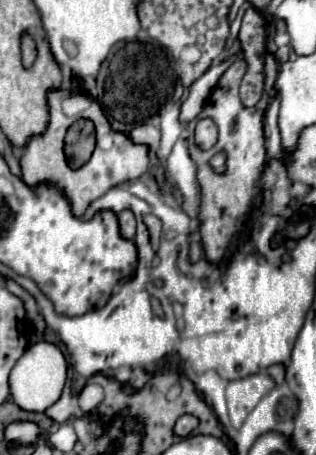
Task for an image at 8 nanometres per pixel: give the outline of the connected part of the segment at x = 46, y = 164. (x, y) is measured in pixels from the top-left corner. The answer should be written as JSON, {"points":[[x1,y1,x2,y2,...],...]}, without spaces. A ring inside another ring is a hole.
{"points":[[62,89,50,90,48,92,48,104,50,104,48,128,42,134,38,134,38,136,34,136,34,138,30,138,26,142,26,146,22,148,20,168,22,168,22,180,28,186,36,186,40,182,50,182,50,184,58,186,66,194,66,198,70,200,74,214,82,216,86,212,86,208,90,206,90,202,94,202,96,198,106,194,112,186,116,186,120,182,126,182,126,180,140,178,148,170,150,160,148,160,148,148,142,146,142,144,136,146,126,134,120,134,120,132,112,130,108,126,108,122,106,122,106,116,104,116,100,104,95,103,90,110,86,109,78,115,78,118,90,119,94,122,96,132,94,154,92,154,92,158,84,166,80,166,78,170,72,170,68,166,68,162,66,162,62,146,64,146,66,130,70,128,70,124,73,124,77,118,68,118,62,112,62,102,66,96,67,91]]}

